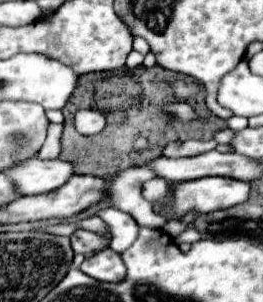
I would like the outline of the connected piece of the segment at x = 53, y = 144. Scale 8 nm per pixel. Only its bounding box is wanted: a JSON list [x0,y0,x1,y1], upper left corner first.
[39,125,63,159]

